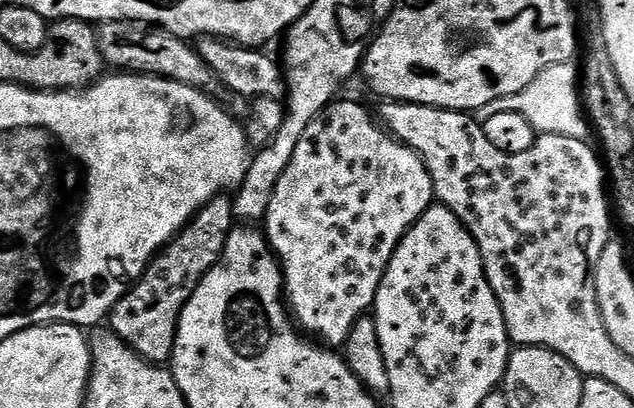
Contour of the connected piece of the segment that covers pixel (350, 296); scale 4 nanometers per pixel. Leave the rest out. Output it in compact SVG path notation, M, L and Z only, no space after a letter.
M342 102L331 103L314 118L312 125L308 125L308 129L304 129L304 137L300 137L296 145L296 153L292 153L292 161L288 161L288 169L284 169L284 177L276 181L276 193L272 193L272 205L268 205L268 213L264 220L266 241L270 245L270 250L280 260L284 302L289 314L307 336L313 337L319 344L331 349L341 348L346 342L348 333L352 333L352 327L356 325L358 318L373 308L380 281L392 261L392 253L396 253L408 229L412 229L412 225L416 225L416 221L420 221L423 213L435 202L432 177L418 154L410 147L405 147L403 143L398 142L389 131L379 126L375 116L371 112L370 116L360 104Z

